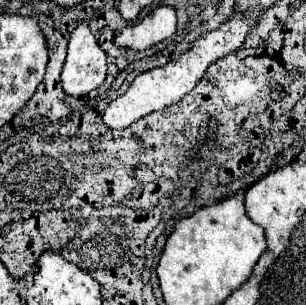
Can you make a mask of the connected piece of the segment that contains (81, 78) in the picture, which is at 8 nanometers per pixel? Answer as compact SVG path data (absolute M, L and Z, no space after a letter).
M81 21L69 39L61 85L67 95L85 95L99 87L107 75L107 53L97 43L87 21Z

